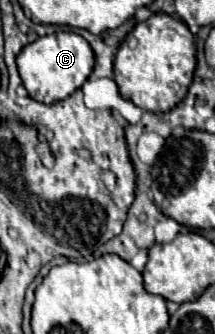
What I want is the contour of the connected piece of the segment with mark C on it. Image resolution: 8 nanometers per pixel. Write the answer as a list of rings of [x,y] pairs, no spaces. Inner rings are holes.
[[[60,30],[56,34],[42,36],[32,44],[24,46],[16,58],[16,64],[22,84],[28,90],[30,98],[44,104],[52,104],[58,100],[66,100],[66,96],[70,96],[86,82],[94,68],[94,52],[82,36]]]

